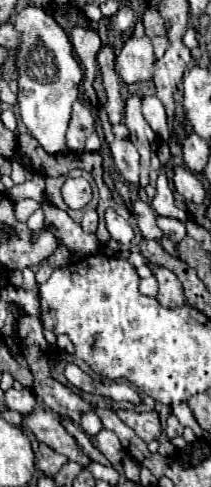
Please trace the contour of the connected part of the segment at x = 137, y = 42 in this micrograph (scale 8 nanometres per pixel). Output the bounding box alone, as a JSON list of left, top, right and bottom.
[115,36,155,82]

